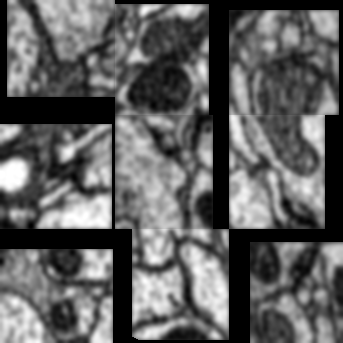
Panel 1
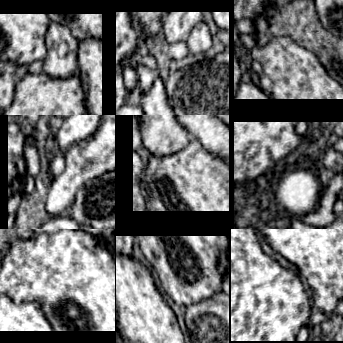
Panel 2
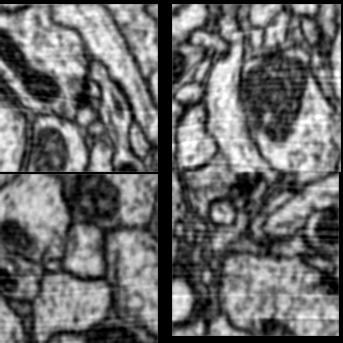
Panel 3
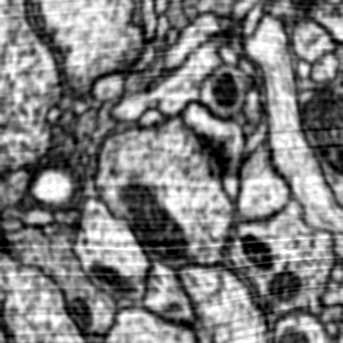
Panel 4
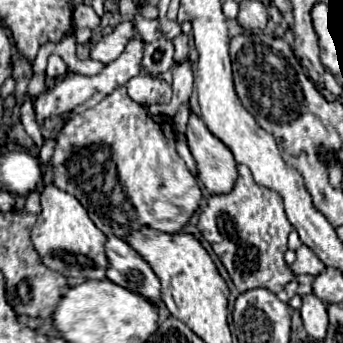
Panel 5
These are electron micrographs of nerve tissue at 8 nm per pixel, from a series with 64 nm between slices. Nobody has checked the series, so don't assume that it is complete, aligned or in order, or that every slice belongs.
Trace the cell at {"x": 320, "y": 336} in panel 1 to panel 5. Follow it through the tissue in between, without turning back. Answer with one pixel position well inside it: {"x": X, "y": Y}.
{"x": 313, "y": 310}

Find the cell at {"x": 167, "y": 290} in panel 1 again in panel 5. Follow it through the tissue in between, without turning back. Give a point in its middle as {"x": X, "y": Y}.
{"x": 120, "y": 320}

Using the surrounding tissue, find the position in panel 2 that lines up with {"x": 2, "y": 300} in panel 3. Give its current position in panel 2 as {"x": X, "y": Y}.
{"x": 338, "y": 87}

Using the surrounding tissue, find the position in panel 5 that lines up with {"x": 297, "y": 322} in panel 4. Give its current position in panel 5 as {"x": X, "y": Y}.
{"x": 256, "y": 294}

